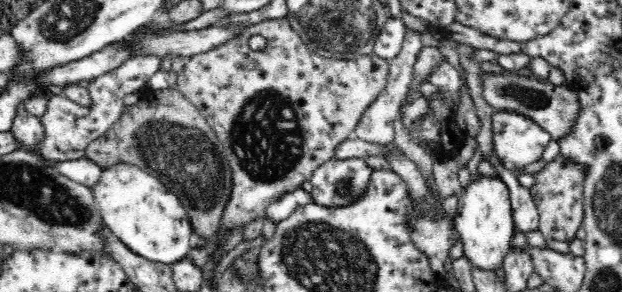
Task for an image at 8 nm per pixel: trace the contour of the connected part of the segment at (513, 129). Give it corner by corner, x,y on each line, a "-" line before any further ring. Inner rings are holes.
496,109
493,112
491,131
493,132
492,148
498,153
504,166
512,171
515,171
515,168
524,170
524,166
538,161
542,157
544,148
552,142
551,134
536,120
510,109

